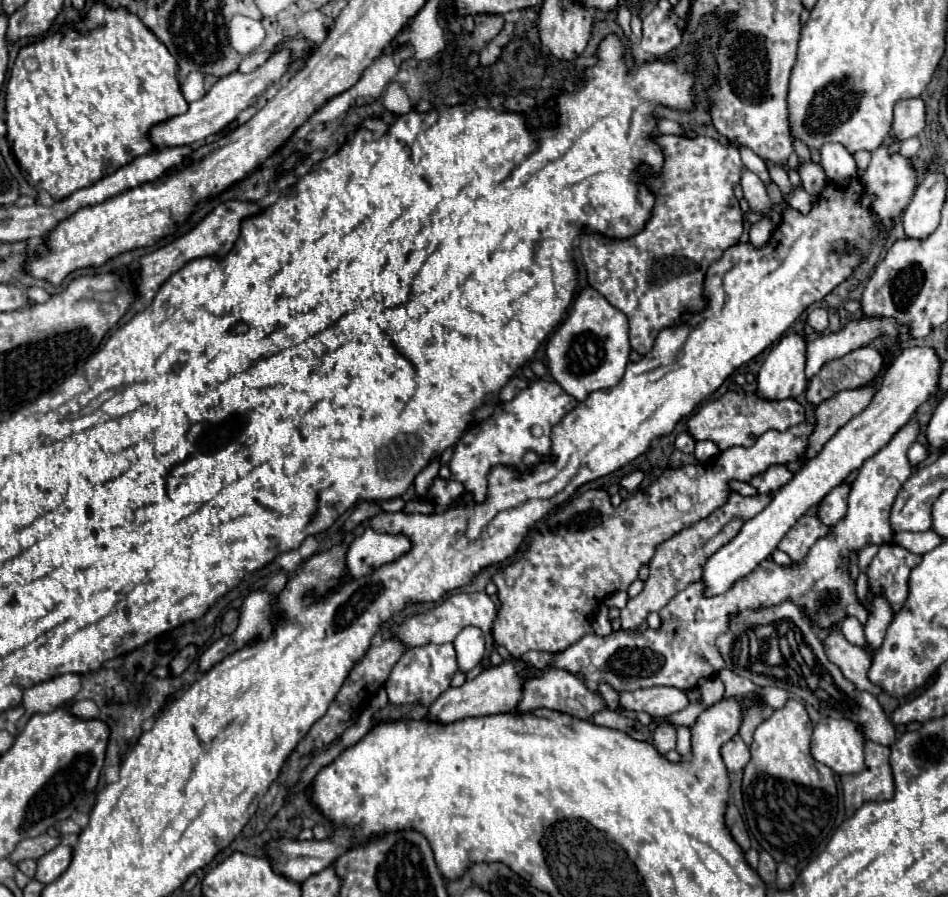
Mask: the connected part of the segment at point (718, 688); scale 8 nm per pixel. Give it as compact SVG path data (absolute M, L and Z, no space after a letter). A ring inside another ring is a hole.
M718 677L706 679L706 681L698 687L698 691L700 691L702 703L704 703L706 707L718 703L718 701L724 697L724 685L722 685L722 681L720 681Z

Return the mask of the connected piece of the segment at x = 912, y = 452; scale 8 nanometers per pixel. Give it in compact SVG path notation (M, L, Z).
M914 443L910 449L908 449L908 461L912 467L916 467L918 463L922 463L926 459L926 447L920 445L920 443Z

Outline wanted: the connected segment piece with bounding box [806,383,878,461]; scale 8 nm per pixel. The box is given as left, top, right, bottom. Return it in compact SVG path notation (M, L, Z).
M872 383L858 389L838 391L834 397L822 401L816 407L816 423L814 433L810 435L810 449L806 449L806 461L816 457L842 425L846 425L854 415L862 413L868 407L876 389L878 387Z

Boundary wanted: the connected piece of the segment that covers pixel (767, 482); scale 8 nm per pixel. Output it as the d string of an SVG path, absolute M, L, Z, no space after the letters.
M770 465L770 469L766 469L766 473L762 473L762 477L752 477L750 485L756 487L756 491L760 493L770 493L780 489L782 485L786 485L794 475L784 467L784 465Z

